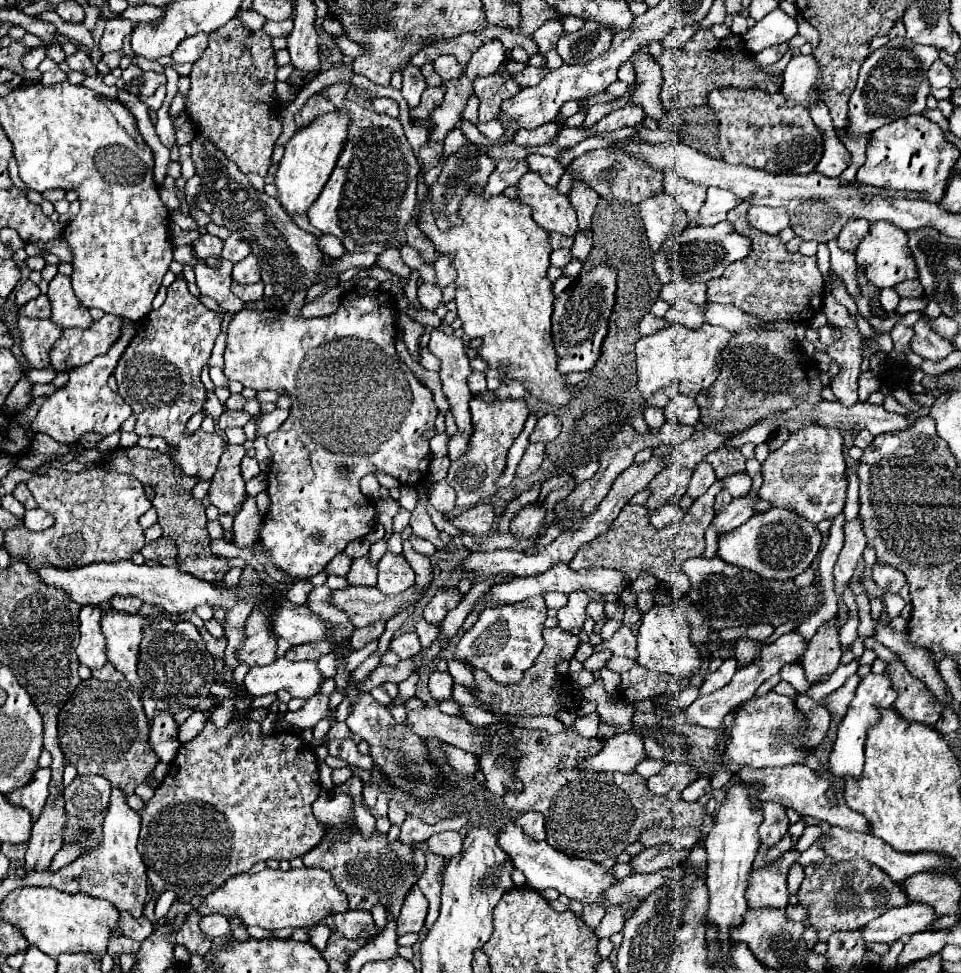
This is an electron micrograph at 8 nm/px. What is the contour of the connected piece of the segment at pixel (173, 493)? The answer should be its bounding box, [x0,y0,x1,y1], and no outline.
[102,446,230,582]

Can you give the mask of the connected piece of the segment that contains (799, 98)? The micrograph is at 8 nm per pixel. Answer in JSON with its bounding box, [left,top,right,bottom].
[780,56,820,106]

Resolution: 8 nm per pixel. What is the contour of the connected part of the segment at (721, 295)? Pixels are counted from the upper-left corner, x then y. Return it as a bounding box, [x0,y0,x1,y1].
[706,198,824,322]

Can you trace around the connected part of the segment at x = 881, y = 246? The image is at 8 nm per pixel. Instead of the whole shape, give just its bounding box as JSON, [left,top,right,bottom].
[856,222,918,288]

